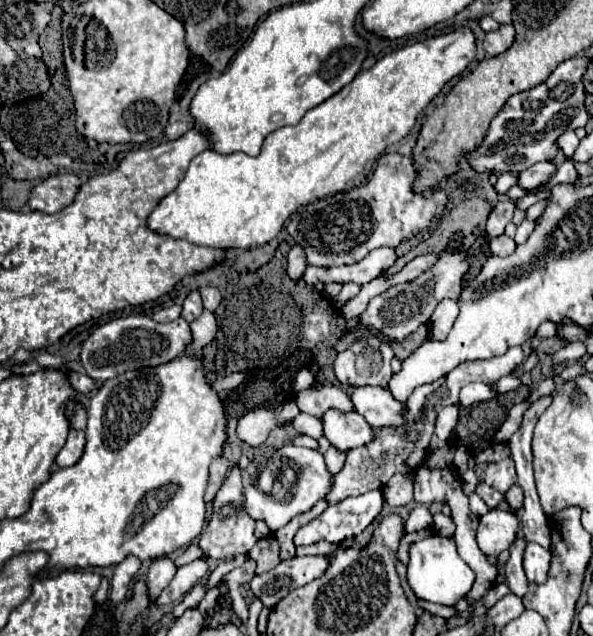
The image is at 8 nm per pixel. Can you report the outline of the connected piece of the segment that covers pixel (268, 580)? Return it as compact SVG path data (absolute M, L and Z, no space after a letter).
M295 556L291 560L281 562L275 570L255 576L251 580L251 592L261 598L265 606L273 608L291 590L301 588L325 574L327 566L329 556Z

